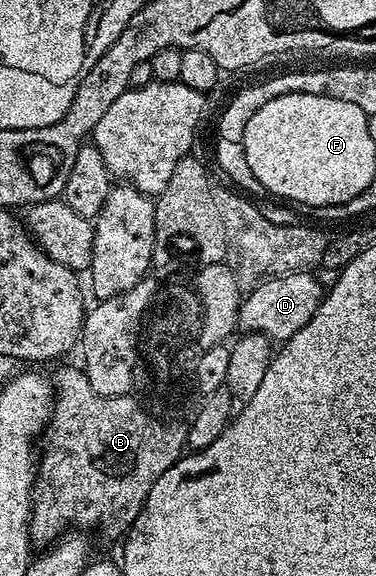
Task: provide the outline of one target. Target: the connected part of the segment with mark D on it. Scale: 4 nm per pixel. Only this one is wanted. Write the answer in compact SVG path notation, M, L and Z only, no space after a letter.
M307 271L266 278L257 282L248 292L240 304L239 326L245 327L243 330L248 333L259 332L269 341L283 341L294 337L294 333L298 333L298 329L302 329L302 325L306 325L310 317L314 317L320 300L326 294L315 274Z

